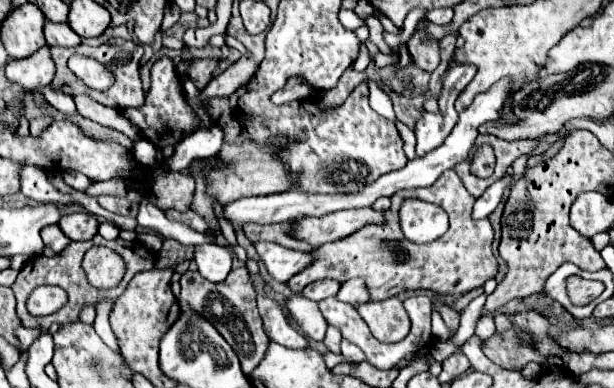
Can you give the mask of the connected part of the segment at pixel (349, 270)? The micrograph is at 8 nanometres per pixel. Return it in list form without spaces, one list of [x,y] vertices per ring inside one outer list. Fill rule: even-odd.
[[[445,171],[431,187],[397,191],[397,195],[391,197],[391,203],[393,209],[385,213],[389,215],[389,223],[385,223],[385,227],[363,227],[361,231],[345,239],[317,247],[311,253],[315,259],[313,267],[307,267],[305,271],[301,271],[301,275],[295,275],[295,279],[289,279],[289,289],[293,293],[301,293],[309,283],[319,279],[335,279],[339,283],[345,283],[353,277],[361,277],[365,279],[373,301],[381,301],[415,289],[431,289],[445,295],[465,293],[475,287],[483,287],[487,279],[493,279],[497,275],[499,263],[491,251],[493,227],[489,219],[477,221],[471,217],[475,197],[463,187],[455,171]],[[405,199],[419,199],[439,205],[449,215],[447,233],[427,245],[415,245],[407,241],[399,225],[399,209]]]

